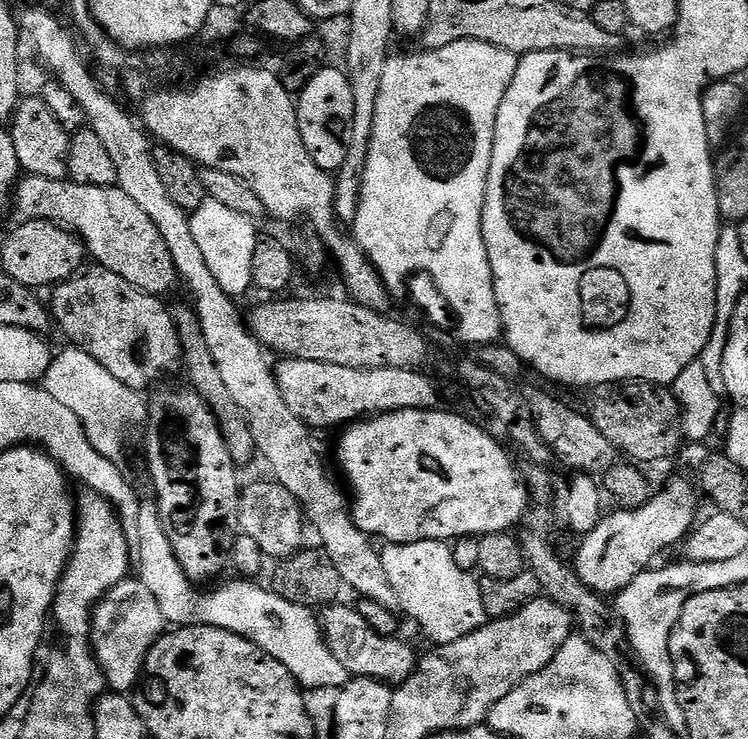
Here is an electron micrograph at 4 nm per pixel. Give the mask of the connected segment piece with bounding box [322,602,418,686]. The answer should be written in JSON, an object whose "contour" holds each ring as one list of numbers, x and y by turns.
{"contour":[[345,602,327,605,322,612,324,640,330,646,334,658,342,662,349,677,368,676,372,680,382,680,389,686,399,686,412,677,418,663,418,652,415,652,406,641,396,636,378,634,362,618,359,607,352,608]]}

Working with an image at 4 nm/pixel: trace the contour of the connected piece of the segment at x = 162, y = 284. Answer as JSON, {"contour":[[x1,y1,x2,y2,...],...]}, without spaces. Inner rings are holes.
{"contour":[[25,175,15,186,14,206,15,204,22,214,21,217,29,220,45,220,75,232,83,240,87,255,91,259,93,256,96,259,93,261,99,267,126,278,126,282,138,286,138,290,164,298,167,297,167,292,175,286,176,280,178,281,176,263,162,234,158,234,158,226,154,226,149,216,138,207,138,202,134,202,134,198,130,198,130,194,126,194,118,186,107,188,93,184,78,184,71,178,55,180,54,178]]}

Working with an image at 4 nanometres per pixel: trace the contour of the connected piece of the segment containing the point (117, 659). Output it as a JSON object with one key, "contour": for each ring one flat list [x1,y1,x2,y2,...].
{"contour":[[139,578,123,580,100,599,92,612,92,653,96,656,98,666,104,671,105,685,113,693,128,694,139,685,144,660,165,631,162,606,158,606,154,594,146,590]]}

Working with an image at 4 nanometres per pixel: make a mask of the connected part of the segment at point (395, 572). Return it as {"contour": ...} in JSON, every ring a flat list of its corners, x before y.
{"contour":[[445,541,388,544,380,557,390,577,390,586,394,586,394,594,398,594,400,612,405,617,408,615,433,640,433,645,454,642,478,630,489,619,482,606,477,577,458,568,452,549]]}

